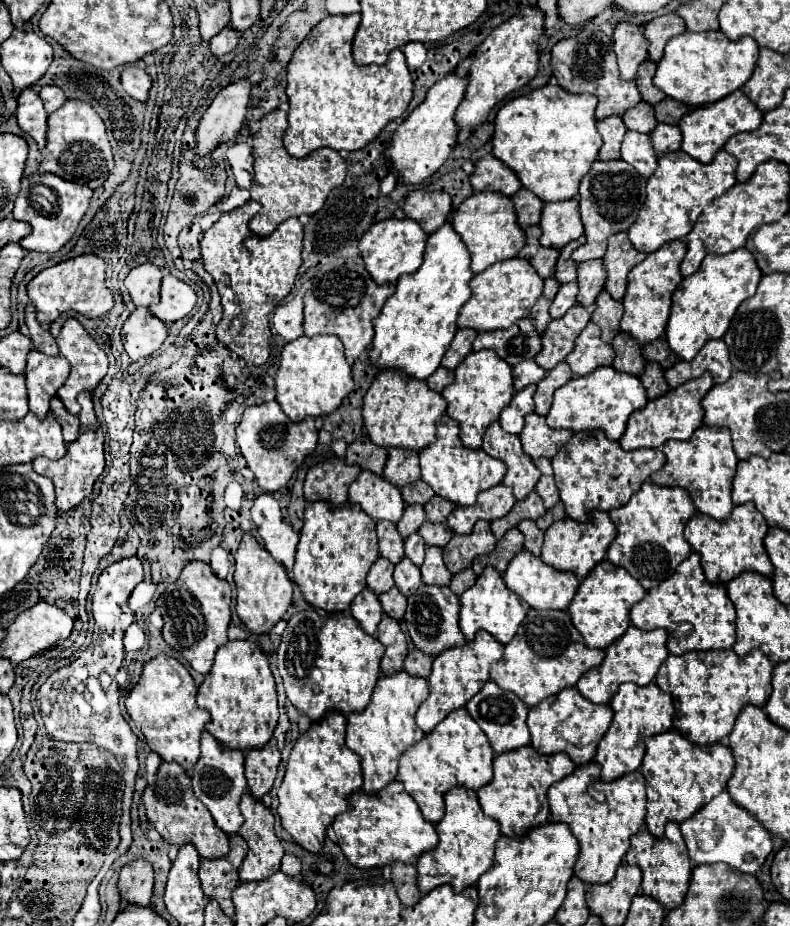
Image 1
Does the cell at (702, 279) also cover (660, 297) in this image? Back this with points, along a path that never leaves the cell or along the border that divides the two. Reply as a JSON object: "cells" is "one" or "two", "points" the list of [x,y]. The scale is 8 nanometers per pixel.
{"cells":"two","points":[[664,337],[672,306],[672,295],[683,278]]}

